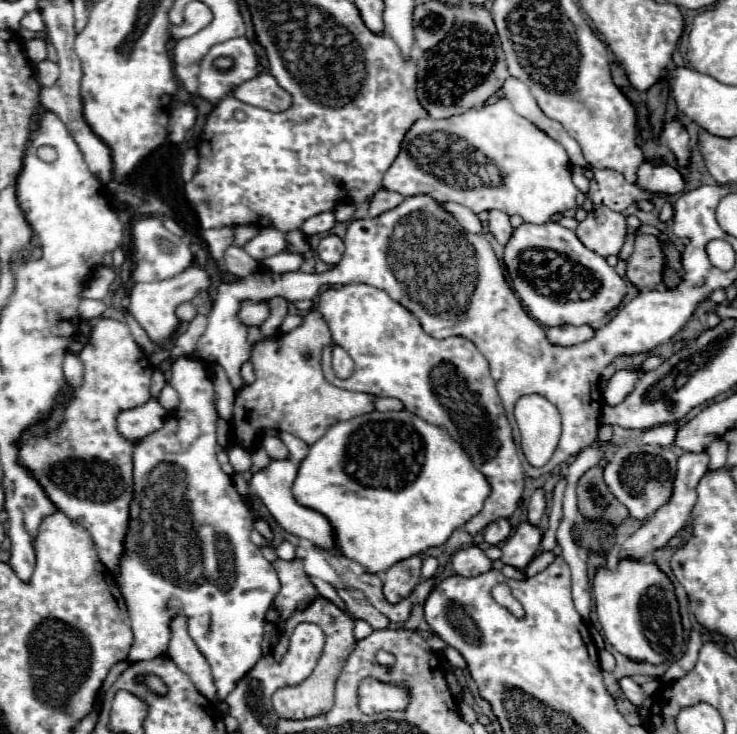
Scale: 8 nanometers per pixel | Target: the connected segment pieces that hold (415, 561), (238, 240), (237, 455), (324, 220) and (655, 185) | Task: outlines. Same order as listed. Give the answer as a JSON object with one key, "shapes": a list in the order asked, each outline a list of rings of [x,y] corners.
{"shapes":[[[[410,556],[406,560],[396,562],[384,578],[384,596],[388,602],[400,602],[402,598],[410,596],[414,586],[420,582],[420,568],[422,568],[422,558],[420,556]]],[[[236,226],[234,228],[234,240],[232,246],[242,248],[248,240],[252,240],[260,232],[260,226]]],[[[232,446],[228,450],[228,462],[232,464],[232,468],[236,472],[248,472],[250,466],[252,466],[252,458],[250,458],[250,452],[248,450],[242,450],[240,446]]],[[[322,212],[322,214],[316,214],[312,218],[308,218],[304,224],[302,224],[302,232],[312,236],[312,234],[322,234],[322,232],[328,232],[332,226],[336,224],[336,218],[332,212]]],[[[650,162],[640,164],[636,184],[640,188],[662,192],[662,194],[678,194],[684,188],[682,172],[676,166],[668,166],[668,164],[652,166]]]]}

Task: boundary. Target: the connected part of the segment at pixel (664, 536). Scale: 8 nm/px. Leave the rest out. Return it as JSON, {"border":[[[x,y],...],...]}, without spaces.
{"border":[[[702,452],[702,454],[682,454],[678,458],[678,464],[676,464],[676,476],[674,476],[674,482],[672,482],[672,494],[670,498],[620,546],[620,552],[618,552],[618,558],[650,558],[654,554],[654,550],[662,544],[666,544],[690,518],[690,510],[694,508],[694,502],[696,502],[696,484],[700,482],[702,474],[706,474],[708,470],[708,454]]]}

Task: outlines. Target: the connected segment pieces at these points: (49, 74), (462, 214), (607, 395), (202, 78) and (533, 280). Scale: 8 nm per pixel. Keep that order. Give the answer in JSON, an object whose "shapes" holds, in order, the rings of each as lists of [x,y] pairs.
{"shapes":[[[[50,60],[38,63],[34,72],[36,77],[39,76],[39,82],[42,86],[54,86],[54,82],[58,80],[58,74],[60,74],[58,64]]],[[[444,202],[442,208],[444,208],[446,212],[450,212],[450,214],[456,218],[456,222],[458,222],[466,232],[480,232],[480,230],[482,230],[480,220],[478,220],[478,216],[476,216],[472,210],[468,210],[468,208],[464,208],[464,206],[458,206],[458,204],[454,204],[454,202]]],[[[618,370],[612,380],[608,382],[608,388],[604,392],[604,400],[610,406],[618,405],[618,402],[623,402],[630,394],[630,390],[634,388],[636,382],[636,372],[634,370]]],[[[240,36],[240,38],[232,38],[228,42],[222,42],[210,48],[210,52],[200,62],[198,84],[206,86],[206,90],[200,90],[200,92],[224,92],[224,96],[228,96],[236,86],[240,86],[246,80],[252,80],[254,76],[256,76],[254,48],[248,38]]],[[[546,222],[542,226],[536,224],[520,224],[514,228],[508,244],[504,246],[504,264],[508,268],[510,284],[520,302],[528,308],[530,316],[538,320],[542,326],[592,326],[600,328],[604,316],[618,308],[626,296],[626,282],[616,274],[616,270],[598,254],[588,250],[574,230],[560,226],[558,222]]]]}

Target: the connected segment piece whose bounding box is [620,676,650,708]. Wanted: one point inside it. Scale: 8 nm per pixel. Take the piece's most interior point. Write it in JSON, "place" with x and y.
{"place":[632,691]}

